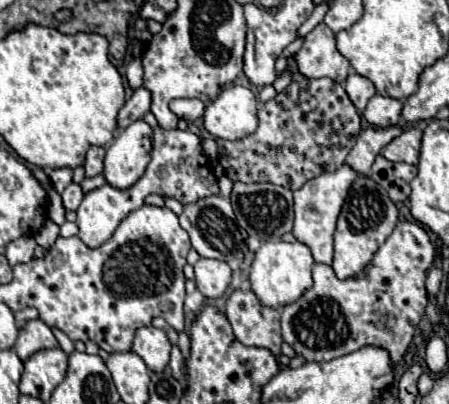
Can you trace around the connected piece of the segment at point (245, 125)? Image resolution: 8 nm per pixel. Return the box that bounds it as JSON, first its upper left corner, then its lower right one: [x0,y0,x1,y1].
[204,84,258,140]

